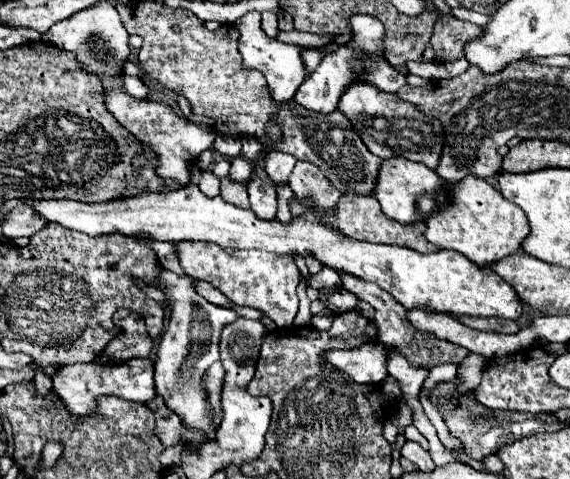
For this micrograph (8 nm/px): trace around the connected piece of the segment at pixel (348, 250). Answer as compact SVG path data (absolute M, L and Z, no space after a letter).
M186 185L170 193L144 193L140 197L116 199L86 205L80 201L26 201L38 215L60 223L66 229L82 231L86 235L120 233L138 239L154 241L212 241L220 247L232 249L262 249L276 255L312 255L322 265L370 279L388 291L406 309L430 309L450 315L468 317L504 317L516 321L522 315L522 301L514 287L492 269L482 269L466 261L462 253L450 249L436 253L418 253L400 245L385 245L358 241L338 235L320 221L292 217L288 223L274 219L260 219L252 209L242 209L226 203L222 197L206 197L196 185Z

